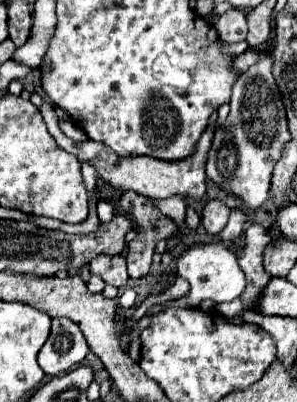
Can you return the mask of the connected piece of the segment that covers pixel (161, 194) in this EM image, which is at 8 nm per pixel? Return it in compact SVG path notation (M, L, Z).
M216 124L208 127L204 131L204 135L200 137L196 151L182 161L162 161L162 159L154 159L154 157L146 157L146 155L138 155L138 157L118 157L114 151L110 151L110 147L106 147L104 143L96 143L96 141L86 141L86 143L72 143L70 151L80 159L80 161L90 161L96 171L98 177L102 177L104 181L108 181L114 187L120 189L132 189L140 195L146 195L150 199L164 199L164 197L186 197L186 199L202 199L206 193L206 175L204 175L204 167L206 167L206 159L208 159L208 151L211 149L212 139Z

